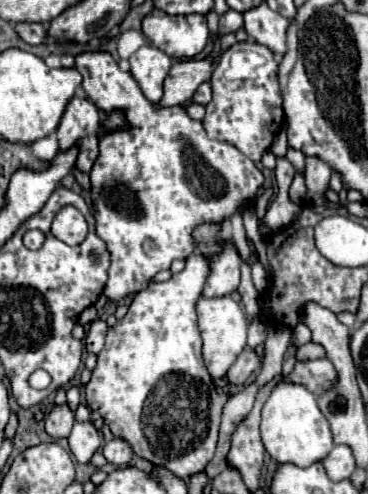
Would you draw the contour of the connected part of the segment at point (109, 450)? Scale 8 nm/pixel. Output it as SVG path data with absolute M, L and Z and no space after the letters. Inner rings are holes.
M115 438L115 440L111 440L111 442L107 442L103 446L103 456L113 466L127 466L131 456L133 456L133 452L131 452L131 446L125 440Z

